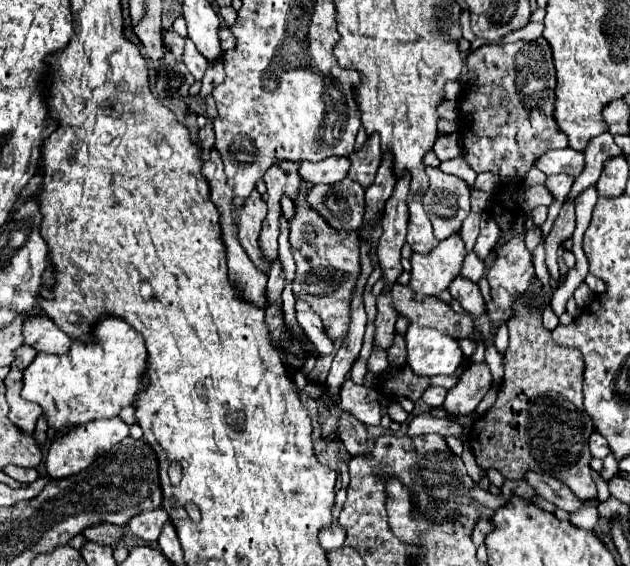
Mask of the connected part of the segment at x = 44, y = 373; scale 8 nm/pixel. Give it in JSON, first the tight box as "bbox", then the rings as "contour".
{"bbox":[21,316,147,432],"contour":[[[107,316],[97,322],[93,330],[93,344],[73,342],[69,354],[63,356],[37,354],[37,358],[23,372],[23,382],[25,386],[21,396],[29,402],[37,402],[43,408],[43,418],[55,432],[65,432],[65,428],[81,426],[91,420],[119,416],[125,406],[135,404],[137,394],[147,384],[147,350],[143,344],[143,336],[139,336],[139,332],[125,324],[121,318]]]}

